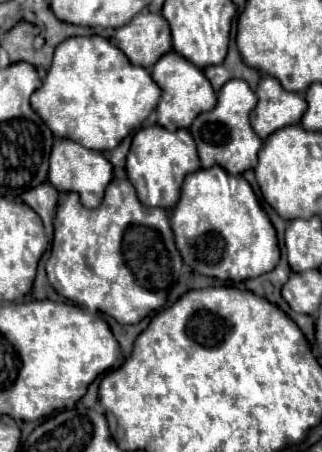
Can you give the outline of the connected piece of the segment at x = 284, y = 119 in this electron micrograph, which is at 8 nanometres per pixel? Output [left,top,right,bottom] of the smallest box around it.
[250,75,306,139]

